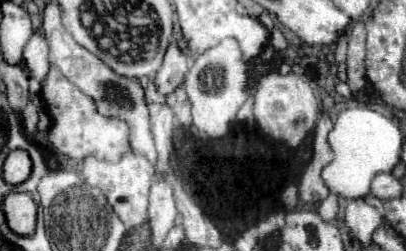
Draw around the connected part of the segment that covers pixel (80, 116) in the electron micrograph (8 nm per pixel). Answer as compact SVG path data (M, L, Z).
M51 67L49 75L41 81L39 95L51 119L47 139L57 153L75 161L83 161L87 157L97 157L103 161L117 161L121 159L121 155L127 155L131 151L129 125L121 123L121 119L109 119L107 115L101 115L97 107L93 107L93 99L89 99L83 91L79 91L73 83L69 83L57 67Z

